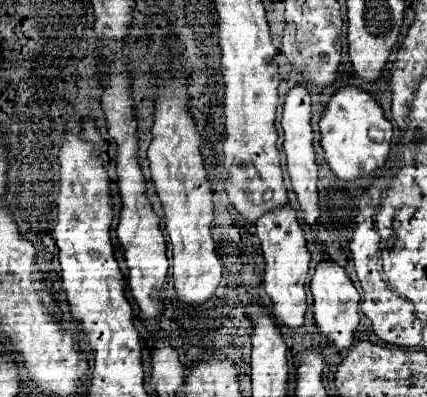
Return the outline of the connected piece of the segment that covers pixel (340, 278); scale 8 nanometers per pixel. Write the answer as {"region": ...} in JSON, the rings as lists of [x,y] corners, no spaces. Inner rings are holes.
{"region":[[[322,259],[316,269],[314,269],[314,277],[310,283],[312,295],[314,295],[314,317],[316,317],[316,325],[320,327],[322,335],[338,349],[344,351],[352,345],[354,341],[354,331],[356,325],[360,321],[358,317],[358,301],[360,295],[352,283],[352,279],[346,275],[346,271],[338,265],[338,263],[330,263],[328,259]]]}

